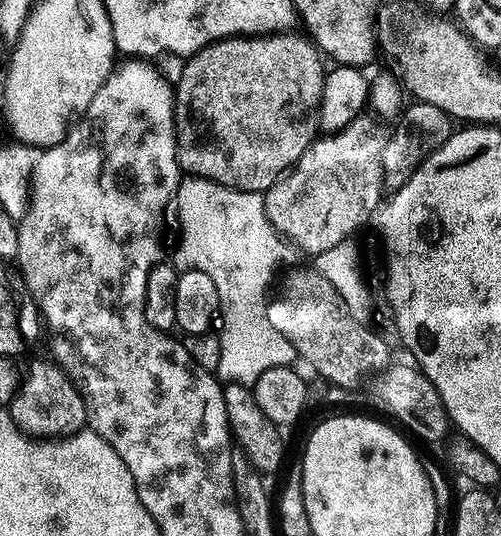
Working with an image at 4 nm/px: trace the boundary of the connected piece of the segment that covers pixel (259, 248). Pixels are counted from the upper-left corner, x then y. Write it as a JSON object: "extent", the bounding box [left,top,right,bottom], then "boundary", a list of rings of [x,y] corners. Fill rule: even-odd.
{"extent":[173,176,298,387],"boundary":[[[187,176],[179,183],[179,190],[175,193],[173,206],[177,211],[177,214],[179,210],[179,222],[183,225],[183,239],[179,242],[179,258],[184,262],[182,265],[189,270],[209,272],[209,276],[213,276],[213,284],[217,284],[217,292],[219,293],[219,314],[221,315],[221,322],[223,318],[223,330],[220,329],[218,331],[219,343],[221,344],[221,360],[217,364],[214,373],[217,375],[220,383],[226,384],[229,382],[236,382],[242,386],[254,387],[257,377],[261,376],[262,372],[267,371],[271,367],[292,365],[298,359],[298,354],[293,348],[293,344],[290,344],[289,340],[285,339],[284,334],[277,331],[277,328],[274,328],[273,324],[270,323],[267,310],[267,303],[269,301],[269,294],[266,294],[267,288],[279,264],[283,260],[283,245],[285,244],[282,235],[276,230],[275,226],[269,220],[268,214],[265,212],[263,194],[254,194],[253,192],[245,192],[244,190],[234,190],[228,186],[210,182],[208,178]]]}

